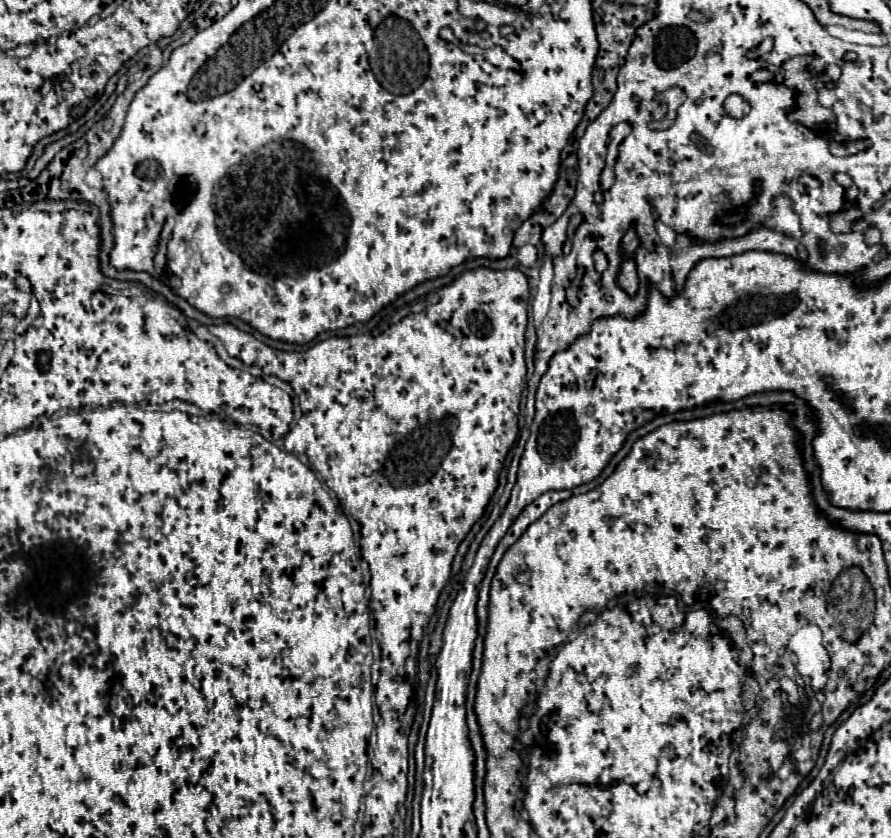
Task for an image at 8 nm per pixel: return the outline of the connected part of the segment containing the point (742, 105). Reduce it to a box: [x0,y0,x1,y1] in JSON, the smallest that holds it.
[724,95,750,119]

